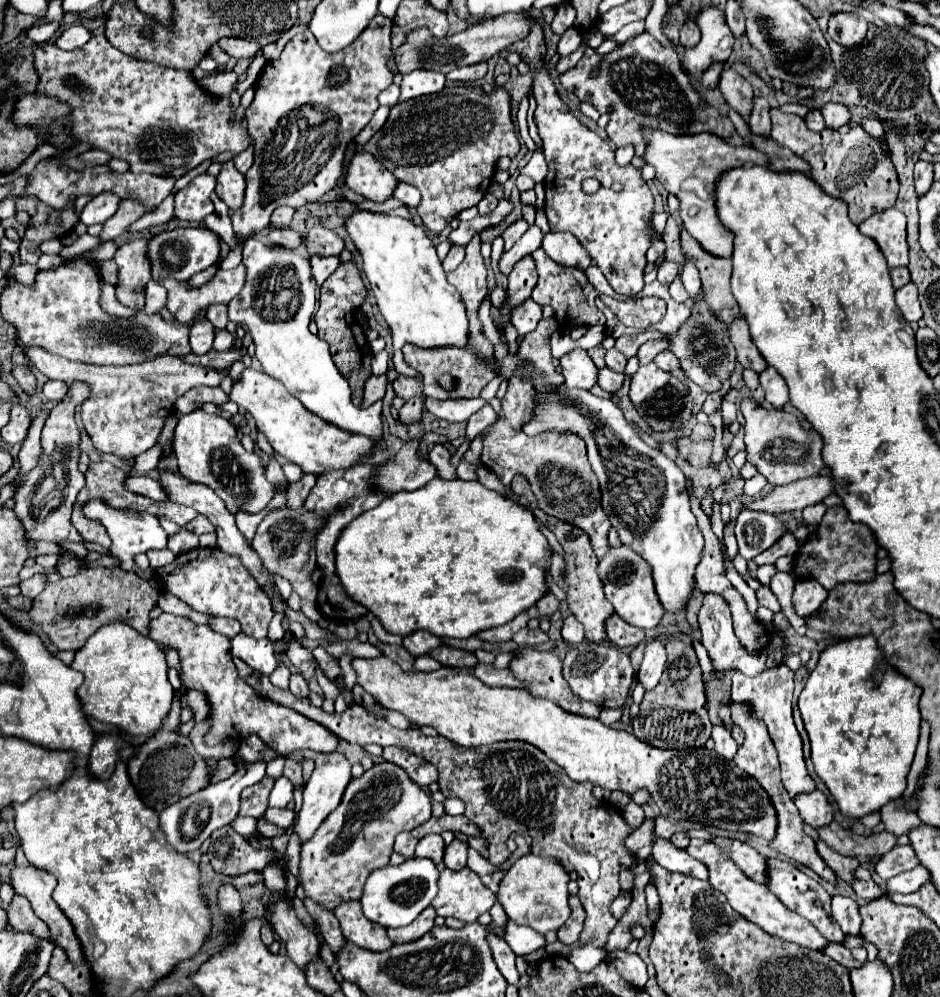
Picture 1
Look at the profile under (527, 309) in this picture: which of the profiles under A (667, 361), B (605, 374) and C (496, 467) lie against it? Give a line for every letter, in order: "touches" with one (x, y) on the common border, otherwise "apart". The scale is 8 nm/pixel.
A: apart
B: apart
C: touches (532, 330)

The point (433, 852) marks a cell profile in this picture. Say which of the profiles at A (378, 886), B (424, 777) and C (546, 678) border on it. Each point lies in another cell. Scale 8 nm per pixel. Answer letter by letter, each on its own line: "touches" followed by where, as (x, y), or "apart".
A: touches (427, 858)
B: apart
C: apart

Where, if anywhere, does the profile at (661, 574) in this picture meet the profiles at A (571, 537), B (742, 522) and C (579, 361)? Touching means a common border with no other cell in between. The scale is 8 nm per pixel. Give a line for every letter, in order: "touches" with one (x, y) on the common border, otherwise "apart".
A: apart
B: apart
C: touches (577, 388)

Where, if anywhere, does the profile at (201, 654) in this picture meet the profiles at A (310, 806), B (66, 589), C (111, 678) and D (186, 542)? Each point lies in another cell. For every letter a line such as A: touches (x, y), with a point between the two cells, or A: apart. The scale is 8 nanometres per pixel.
A: touches (311, 750)
B: touches (149, 627)
C: touches (154, 641)
D: apart

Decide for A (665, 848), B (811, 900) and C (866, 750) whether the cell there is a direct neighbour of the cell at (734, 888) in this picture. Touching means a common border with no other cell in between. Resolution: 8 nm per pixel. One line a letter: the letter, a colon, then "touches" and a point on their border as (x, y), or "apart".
A: touches (698, 861)
B: touches (796, 912)
C: apart

